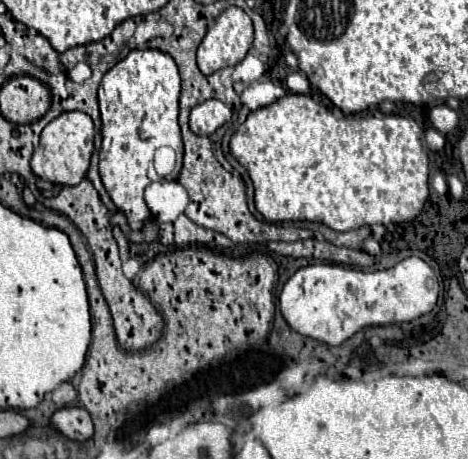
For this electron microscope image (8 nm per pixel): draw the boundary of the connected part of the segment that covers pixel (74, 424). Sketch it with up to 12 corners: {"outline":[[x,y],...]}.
{"outline":[[64,407],[52,423],[68,439],[86,441],[94,433],[84,407]]}

